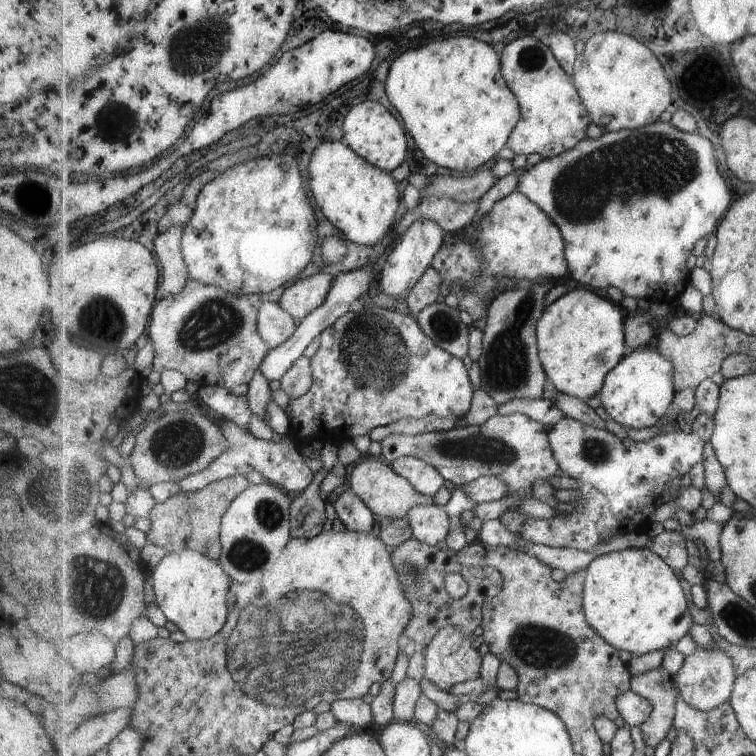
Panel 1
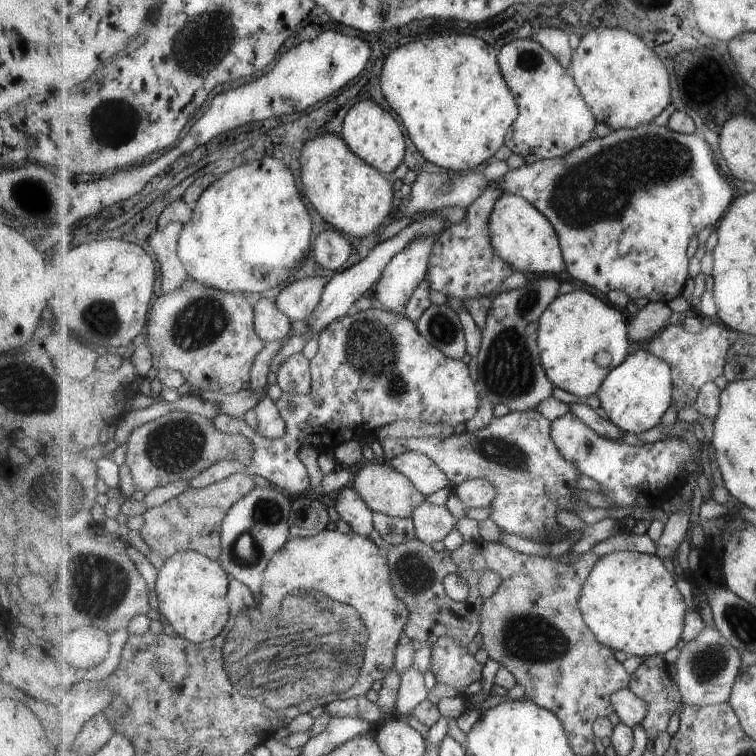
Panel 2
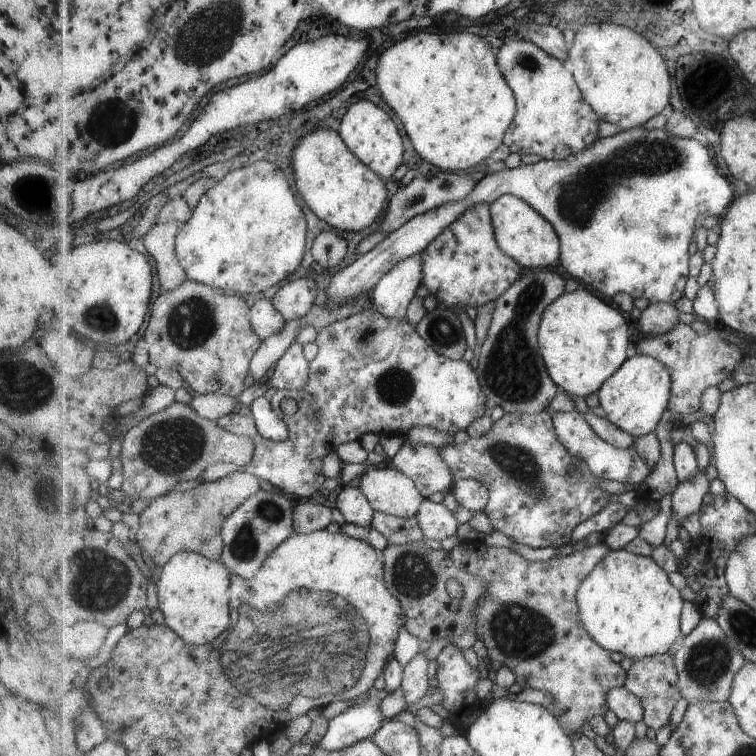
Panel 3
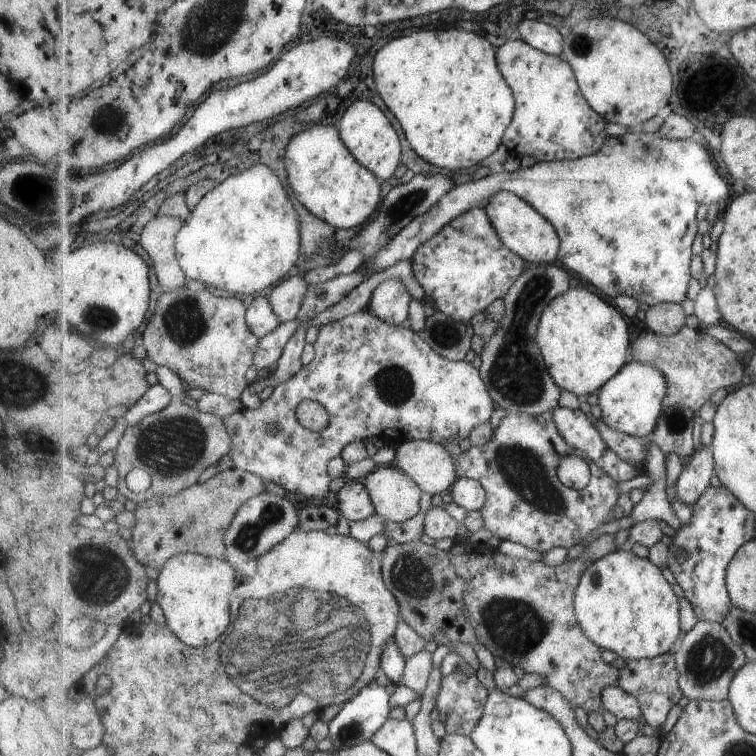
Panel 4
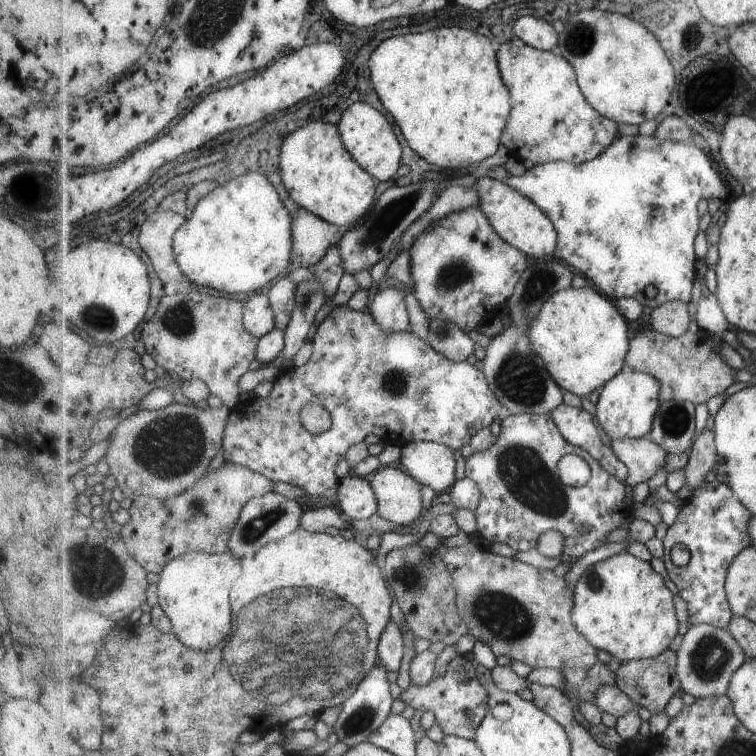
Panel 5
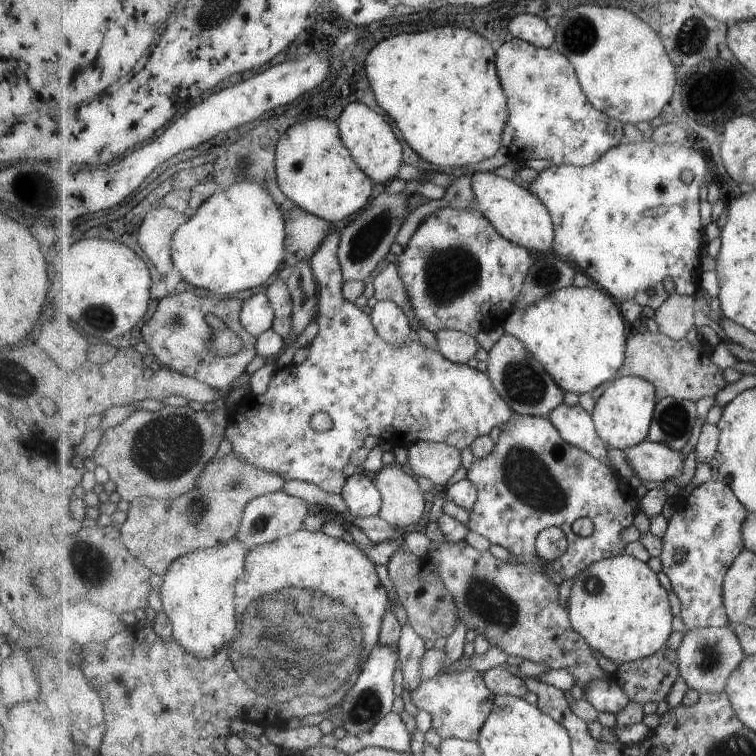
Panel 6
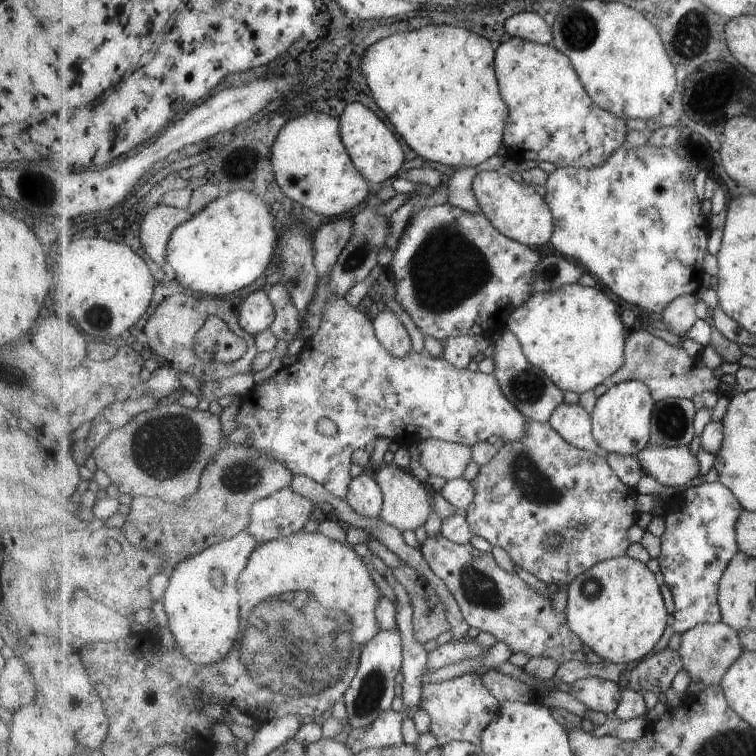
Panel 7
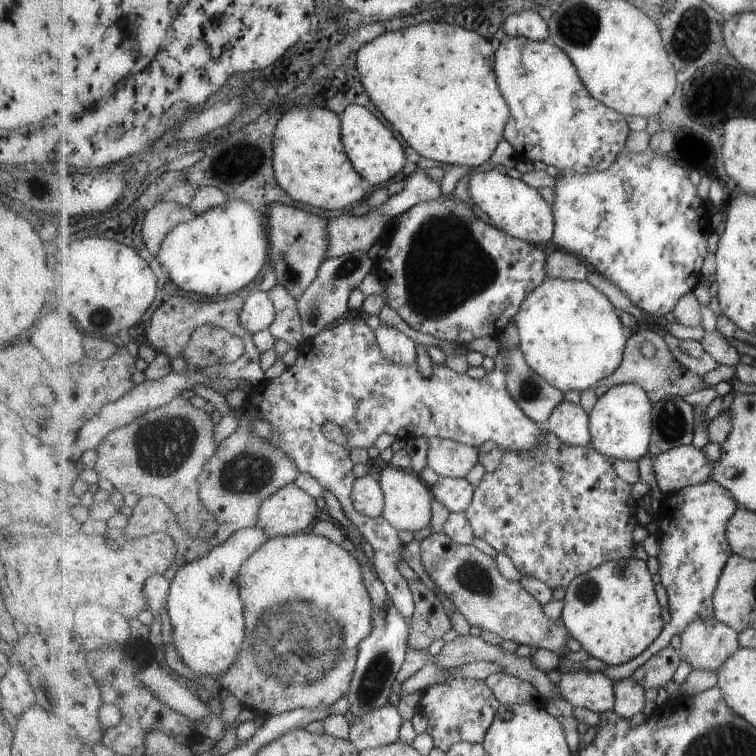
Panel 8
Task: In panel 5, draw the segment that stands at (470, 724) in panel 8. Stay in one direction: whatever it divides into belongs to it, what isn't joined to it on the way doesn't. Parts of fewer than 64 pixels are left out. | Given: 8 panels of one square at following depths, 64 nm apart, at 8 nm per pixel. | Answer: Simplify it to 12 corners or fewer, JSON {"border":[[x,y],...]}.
{"border":[[457,655],[444,675],[399,699],[432,712],[445,736],[475,740],[490,713],[475,664]]}

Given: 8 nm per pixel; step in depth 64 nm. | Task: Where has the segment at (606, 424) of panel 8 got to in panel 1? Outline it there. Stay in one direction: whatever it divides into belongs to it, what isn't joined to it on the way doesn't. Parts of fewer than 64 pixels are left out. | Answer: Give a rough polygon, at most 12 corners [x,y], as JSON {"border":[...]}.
{"border":[[633,350],[598,396],[624,428],[666,420],[674,363]]}

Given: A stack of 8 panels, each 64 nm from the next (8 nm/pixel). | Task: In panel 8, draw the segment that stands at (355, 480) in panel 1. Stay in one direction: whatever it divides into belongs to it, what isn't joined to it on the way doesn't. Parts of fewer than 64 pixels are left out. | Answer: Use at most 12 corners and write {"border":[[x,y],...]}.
{"border":[[381,471],[382,516],[398,531],[430,526],[434,495],[421,477]]}

